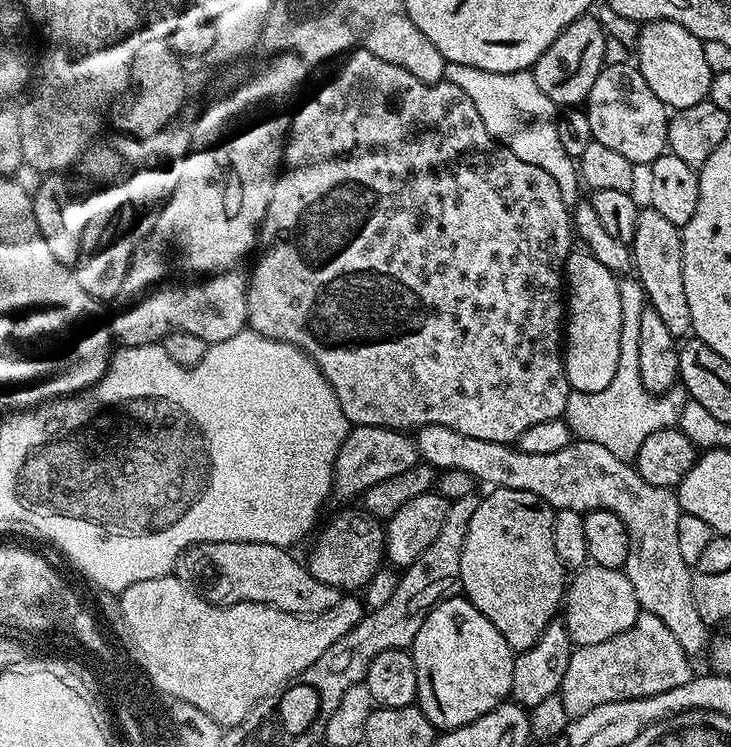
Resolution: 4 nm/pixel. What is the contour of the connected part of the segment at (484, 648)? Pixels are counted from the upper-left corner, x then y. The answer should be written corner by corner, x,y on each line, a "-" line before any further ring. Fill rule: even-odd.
456,595
441,600
430,610
410,649
418,678
418,707
426,714
426,718
430,718
437,730
461,728
482,718
482,714
490,714
490,710
509,699
512,690
512,648
506,638
498,634
490,618
483,616
463,595

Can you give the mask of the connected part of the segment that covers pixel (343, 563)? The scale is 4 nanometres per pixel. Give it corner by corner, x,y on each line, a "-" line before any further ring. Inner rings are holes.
348,508
345,512
330,517
328,525
322,528
315,533
317,536
312,544
312,553
309,554
308,560
306,559
308,572
314,574
318,582
331,588
339,588
344,594
352,594
363,589
385,563
385,525
375,516
367,515
360,510
355,512
354,509

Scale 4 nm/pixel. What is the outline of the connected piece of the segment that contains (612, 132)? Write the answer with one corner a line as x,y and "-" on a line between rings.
605,63
602,74
594,82
586,101
586,111
590,118
592,139
610,146
610,150
622,154
633,166
651,166
668,147
669,109
646,86
639,67
635,63
612,65

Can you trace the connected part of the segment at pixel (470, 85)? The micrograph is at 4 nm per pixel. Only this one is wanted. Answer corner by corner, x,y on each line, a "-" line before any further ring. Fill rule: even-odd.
448,64
446,68
447,83
458,86
474,102
478,114
482,114
482,122
486,122
486,130
495,140
506,145
522,162
530,162
530,166
538,166
538,170
546,170
554,182
558,182
558,190
562,190
562,202
572,210
581,203
580,188
582,181
577,161
562,146
558,138
558,105
546,94
542,94
538,82
534,82
531,71
491,72
478,70
478,66
462,66

